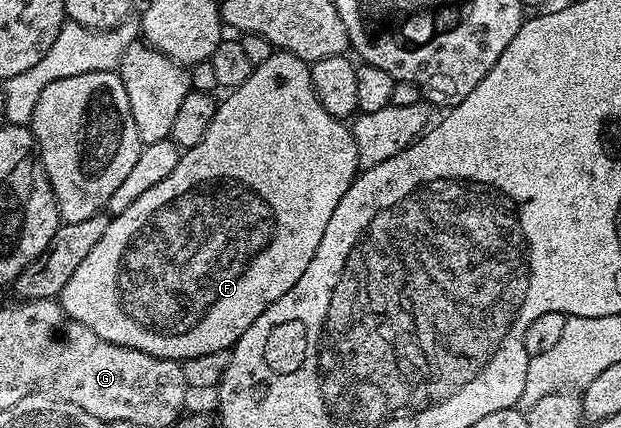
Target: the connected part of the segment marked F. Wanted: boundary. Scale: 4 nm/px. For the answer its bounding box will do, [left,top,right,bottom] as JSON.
[57,52,361,360]

